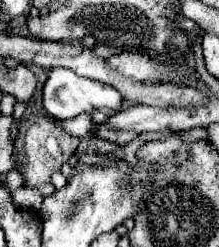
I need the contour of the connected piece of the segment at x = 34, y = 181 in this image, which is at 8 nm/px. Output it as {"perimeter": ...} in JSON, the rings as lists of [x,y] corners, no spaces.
{"perimeter":[[[32,114],[24,118],[20,124],[20,134],[24,136],[24,156],[16,158],[16,170],[22,174],[24,186],[42,192],[42,196],[48,196],[56,190],[50,176],[58,172],[64,162],[68,162],[68,158],[76,152],[80,140],[66,134],[64,128],[46,114]]]}

